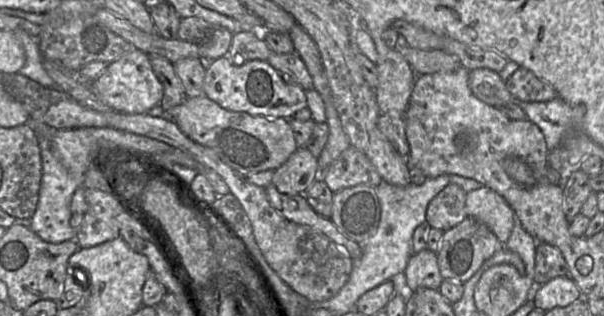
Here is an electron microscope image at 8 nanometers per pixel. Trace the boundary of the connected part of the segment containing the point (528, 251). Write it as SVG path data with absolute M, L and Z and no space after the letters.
M514 216L514 226L512 229L512 232L510 234L509 239L504 244L504 246L515 253L517 253L520 258L522 259L524 266L525 266L525 276L530 279L532 282L532 285L528 291L527 300L532 300L535 298L536 291L538 290L538 286L536 282L533 280L534 278L534 269L535 269L535 252L536 252L536 245L537 241L523 228L520 220L517 218L517 216Z

